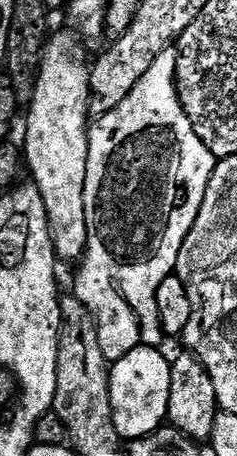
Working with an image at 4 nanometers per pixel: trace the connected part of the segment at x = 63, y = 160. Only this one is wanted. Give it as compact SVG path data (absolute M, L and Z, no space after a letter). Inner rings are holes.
M53 32L44 46L44 62L40 68L40 78L30 102L32 110L28 113L28 126L24 129L22 156L27 172L32 172L31 180L40 188L42 203L46 203L48 226L52 232L52 242L56 256L61 262L79 262L88 247L88 228L86 227L86 163L88 162L88 131L90 114L90 65L84 62L84 49L81 38L75 32Z

